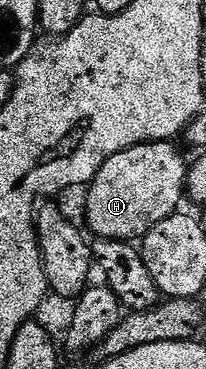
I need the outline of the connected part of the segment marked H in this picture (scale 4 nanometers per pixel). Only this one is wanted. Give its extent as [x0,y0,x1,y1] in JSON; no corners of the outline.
[86,142,188,242]

